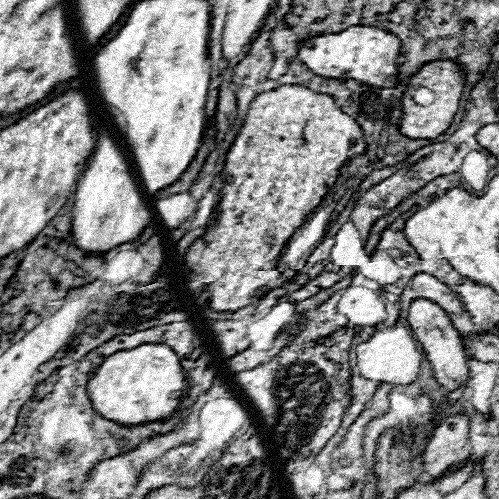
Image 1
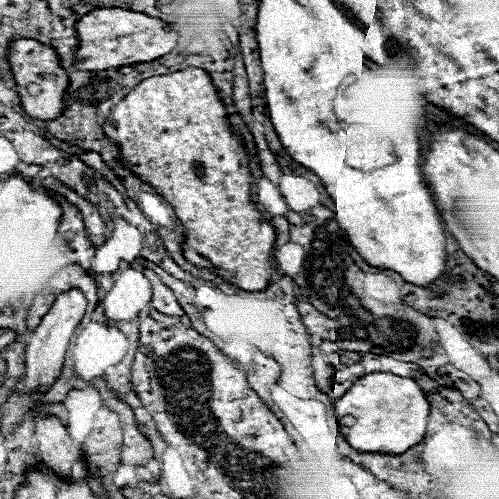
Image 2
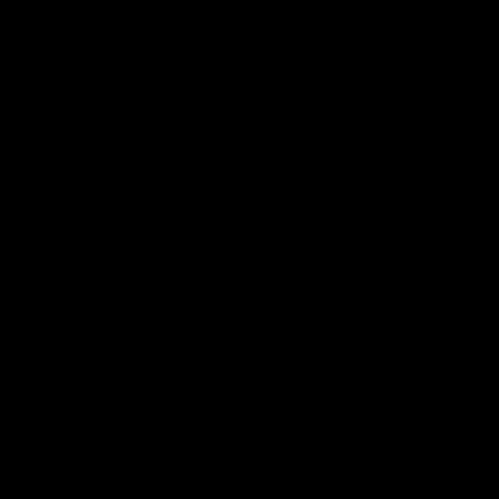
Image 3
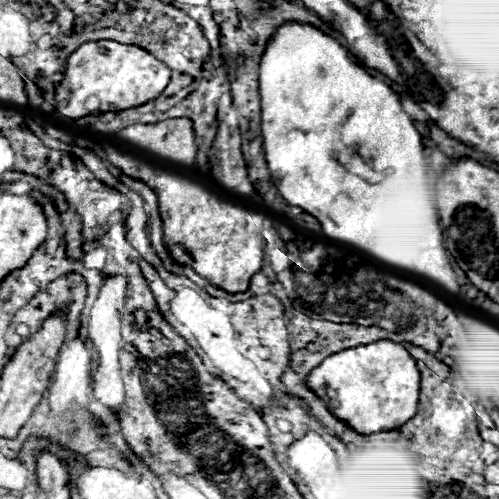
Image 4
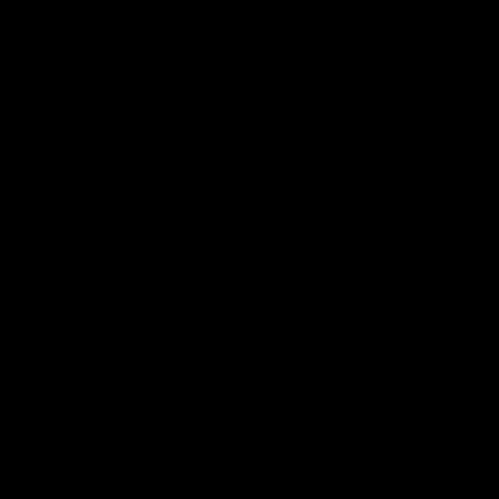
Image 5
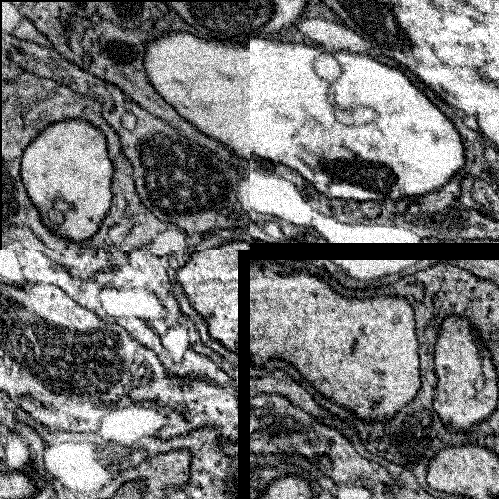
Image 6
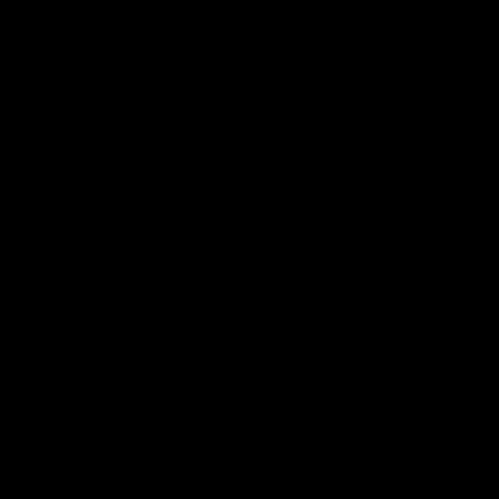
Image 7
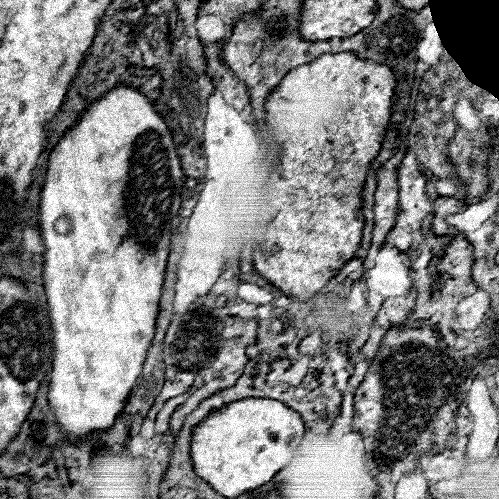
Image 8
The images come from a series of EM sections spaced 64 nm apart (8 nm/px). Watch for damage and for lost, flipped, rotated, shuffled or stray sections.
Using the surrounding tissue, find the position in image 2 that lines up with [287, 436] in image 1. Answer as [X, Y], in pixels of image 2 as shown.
[199, 415]

